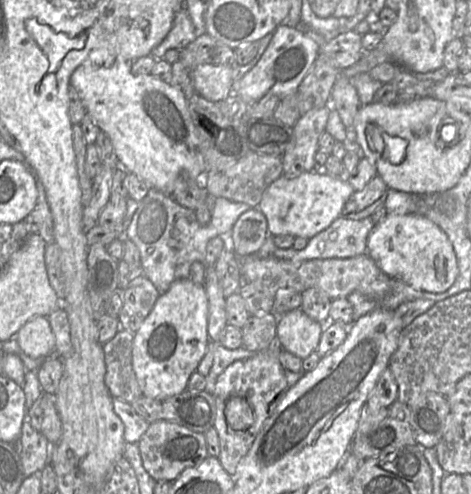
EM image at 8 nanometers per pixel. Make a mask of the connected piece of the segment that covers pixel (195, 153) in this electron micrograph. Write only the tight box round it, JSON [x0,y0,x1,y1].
[70,56,205,196]

